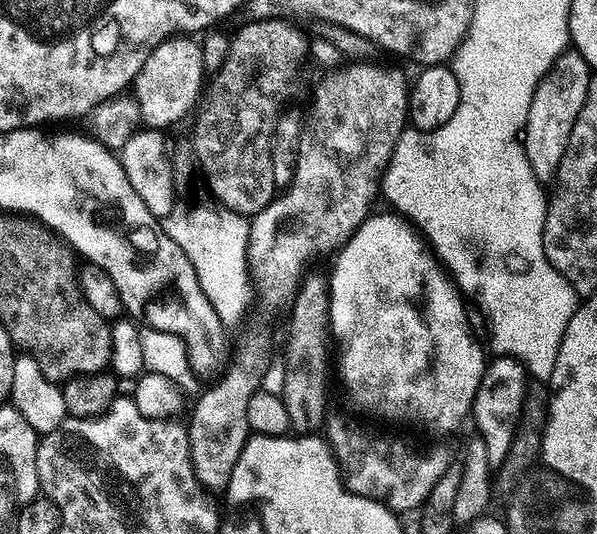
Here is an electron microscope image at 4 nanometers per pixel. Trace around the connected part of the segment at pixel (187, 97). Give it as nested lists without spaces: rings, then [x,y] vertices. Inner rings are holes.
[[[192,35],[167,37],[161,45],[154,47],[134,82],[134,96],[140,104],[143,124],[149,129],[164,131],[167,125],[182,120],[188,112],[189,116],[197,108],[205,81],[201,42]]]

